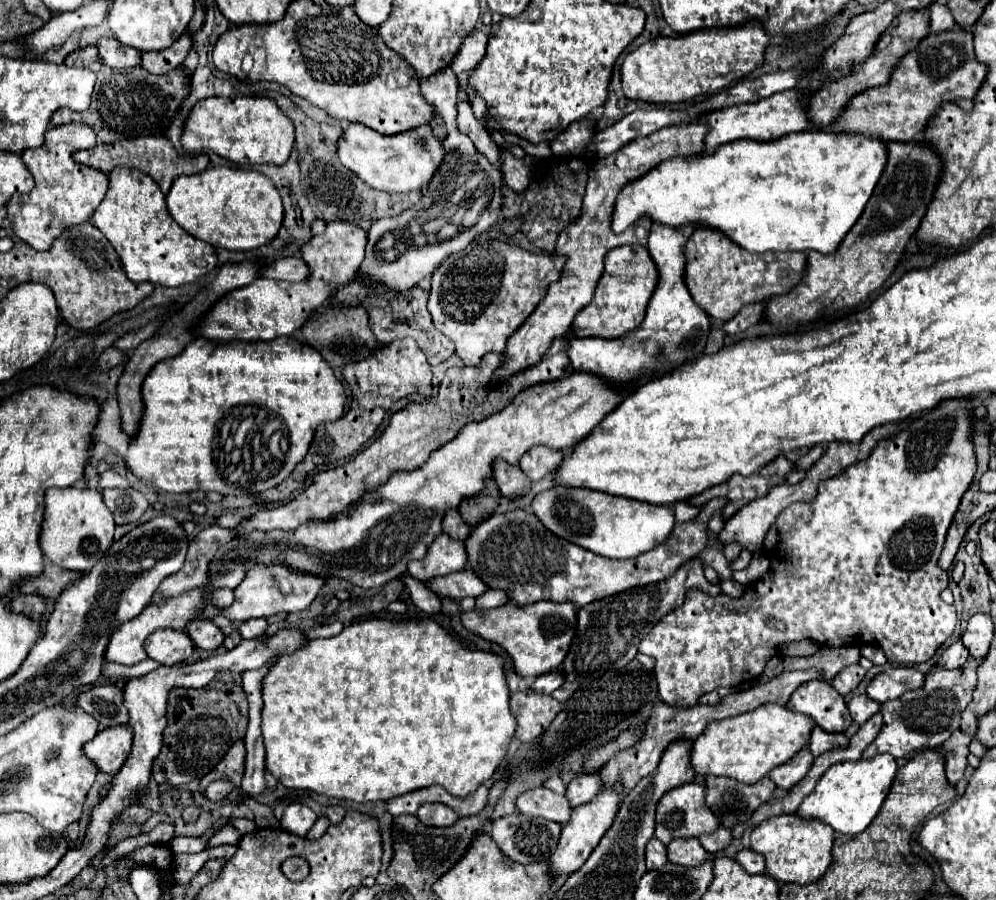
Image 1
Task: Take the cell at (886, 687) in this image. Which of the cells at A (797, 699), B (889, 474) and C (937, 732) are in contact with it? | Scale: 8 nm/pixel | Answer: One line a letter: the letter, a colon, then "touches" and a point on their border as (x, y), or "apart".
A: apart
B: touches (899, 665)
C: touches (906, 692)

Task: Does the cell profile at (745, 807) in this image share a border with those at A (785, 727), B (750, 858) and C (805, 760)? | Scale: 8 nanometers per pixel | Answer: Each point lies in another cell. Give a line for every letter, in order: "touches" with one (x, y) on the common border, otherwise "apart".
A: touches (735, 778)
B: apart
C: touches (773, 780)

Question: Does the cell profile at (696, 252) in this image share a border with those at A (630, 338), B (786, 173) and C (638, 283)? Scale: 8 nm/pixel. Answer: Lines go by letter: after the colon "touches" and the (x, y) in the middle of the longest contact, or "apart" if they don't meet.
A: touches (685, 282)
B: touches (745, 250)
C: apart

